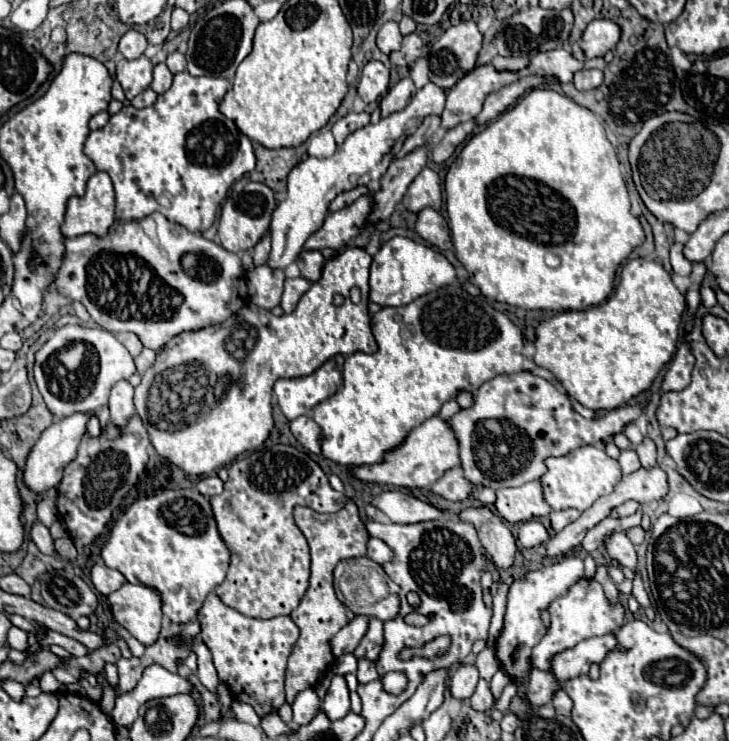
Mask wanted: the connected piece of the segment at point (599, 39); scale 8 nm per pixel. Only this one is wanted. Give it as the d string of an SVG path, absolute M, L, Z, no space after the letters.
M593 19L583 31L581 49L587 59L603 57L607 51L613 51L619 43L621 27L611 19Z

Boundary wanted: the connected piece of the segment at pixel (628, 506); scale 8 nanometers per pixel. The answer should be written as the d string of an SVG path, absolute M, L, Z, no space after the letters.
M629 501L629 503L623 503L623 505L615 507L615 509L611 511L611 517L629 517L629 515L633 515L637 509L639 509L639 503Z

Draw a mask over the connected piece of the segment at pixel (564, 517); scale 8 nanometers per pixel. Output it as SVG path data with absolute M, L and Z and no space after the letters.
M567 509L567 511L559 511L559 513L551 511L551 513L549 513L551 529L553 529L553 531L561 531L561 529L567 527L569 523L573 523L579 515L581 515L581 513L579 513L577 509Z

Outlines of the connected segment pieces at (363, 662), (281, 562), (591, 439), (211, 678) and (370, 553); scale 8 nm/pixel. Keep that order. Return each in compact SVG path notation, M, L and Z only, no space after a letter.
M359 659L359 669L357 669L357 679L359 683L369 683L373 679L377 679L377 669L375 669L375 663L369 661L369 659Z
M273 445L249 453L245 459L231 463L229 481L221 495L211 497L213 515L223 541L231 551L231 565L225 581L215 589L219 599L255 619L273 619L277 615L291 615L297 603L303 599L309 587L309 545L301 535L299 527L293 523L293 509L297 505L309 507L319 513L335 513L345 505L345 495L335 491L323 469L305 453L291 445Z
M509 373L497 375L495 379L483 383L475 395L471 409L461 409L449 419L457 441L461 467L465 477L483 487L519 487L521 483L535 481L545 473L547 457L561 457L569 451L593 445L597 441L607 441L615 433L637 417L643 415L649 399L641 405L623 405L607 411L597 419L583 419L573 407L569 397L555 385L537 377L533 373Z
M197 639L195 641L195 655L197 655L197 659L199 659L199 671L197 671L197 677L199 677L199 681L213 693L213 695L217 695L217 687L219 687L219 677L217 677L217 671L215 671L215 667L213 667L213 661L211 661L211 653L209 653L209 649Z
M371 537L369 543L367 543L367 557L373 559L375 563L381 563L381 565L383 565L383 563L387 563L387 561L393 559L393 551L391 551L391 547L389 547L387 543L383 543L381 539Z

